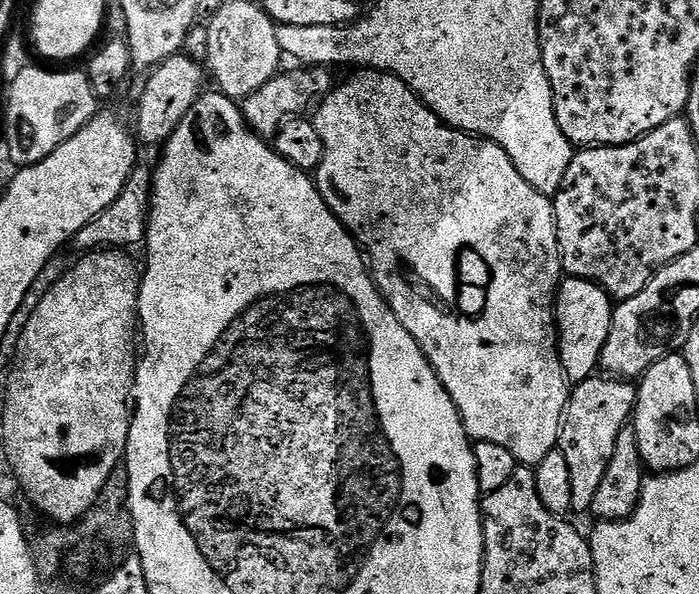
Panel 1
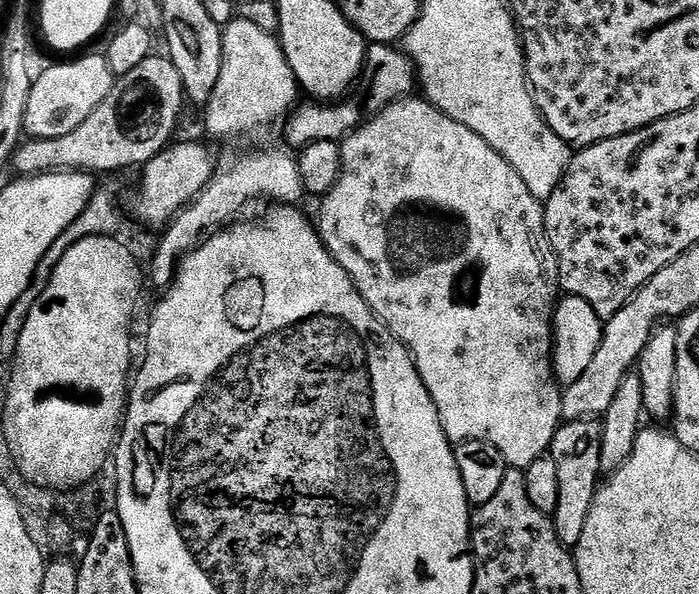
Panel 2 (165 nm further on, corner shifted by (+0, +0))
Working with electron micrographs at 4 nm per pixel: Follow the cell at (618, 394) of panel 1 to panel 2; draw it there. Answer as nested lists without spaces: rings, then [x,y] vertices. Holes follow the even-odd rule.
[[[599,419],[570,420],[561,423],[560,429],[554,434],[550,454],[554,458],[554,466],[558,466],[558,510],[552,518],[558,538],[570,550],[575,549],[582,538],[582,530],[586,527],[586,518],[590,514],[590,506],[596,497],[596,490],[602,483],[600,463],[602,462],[602,423]]]

